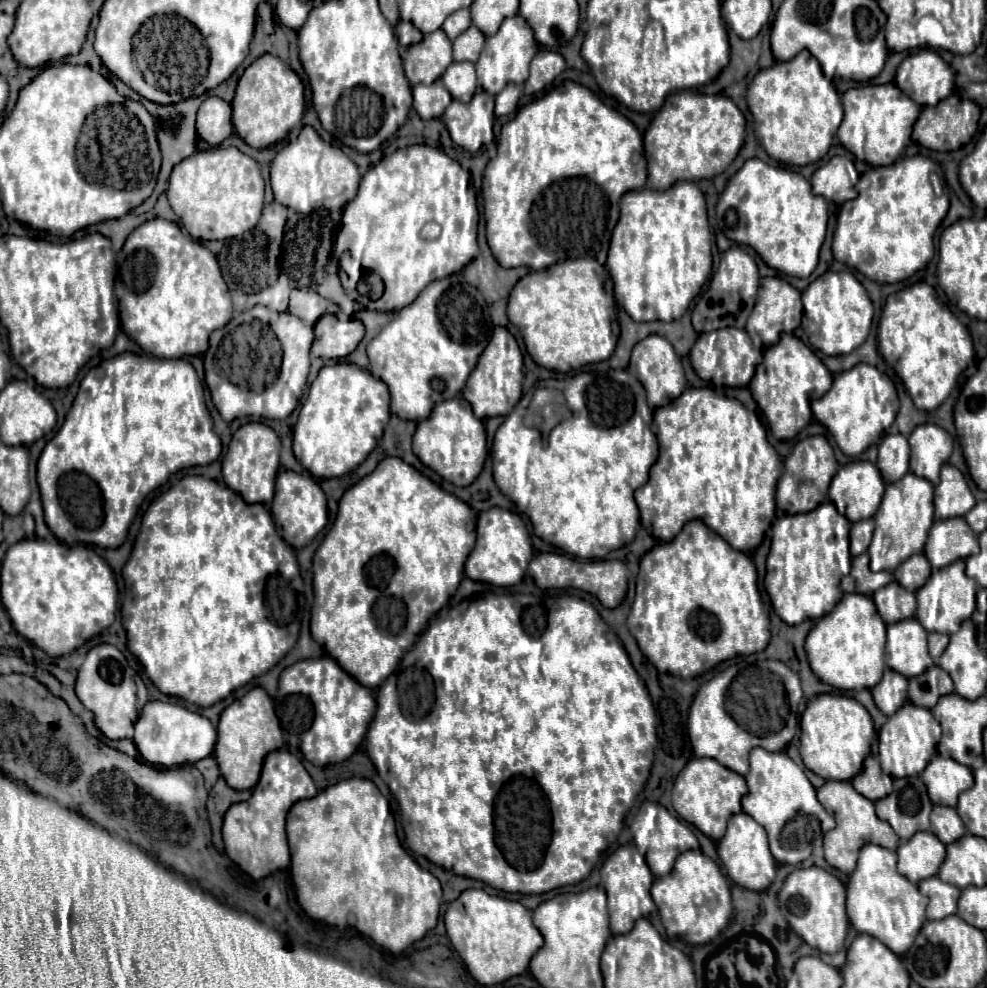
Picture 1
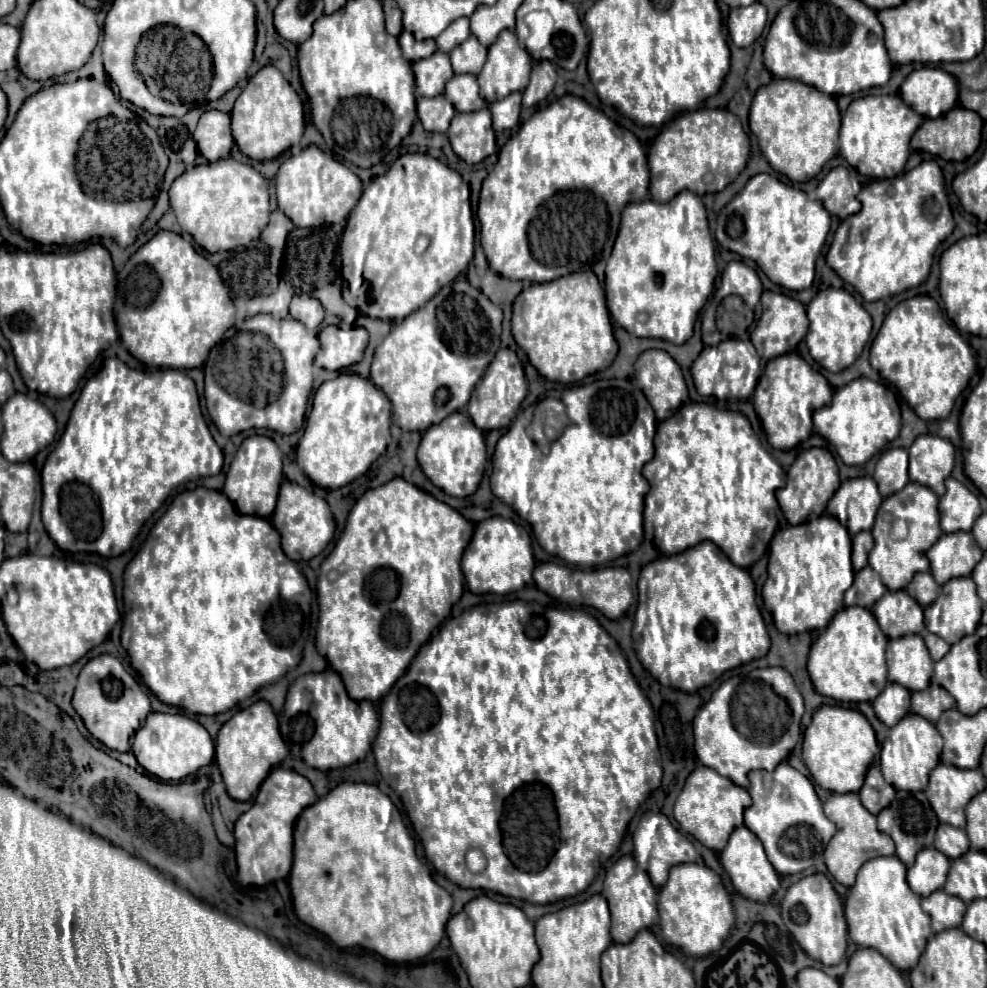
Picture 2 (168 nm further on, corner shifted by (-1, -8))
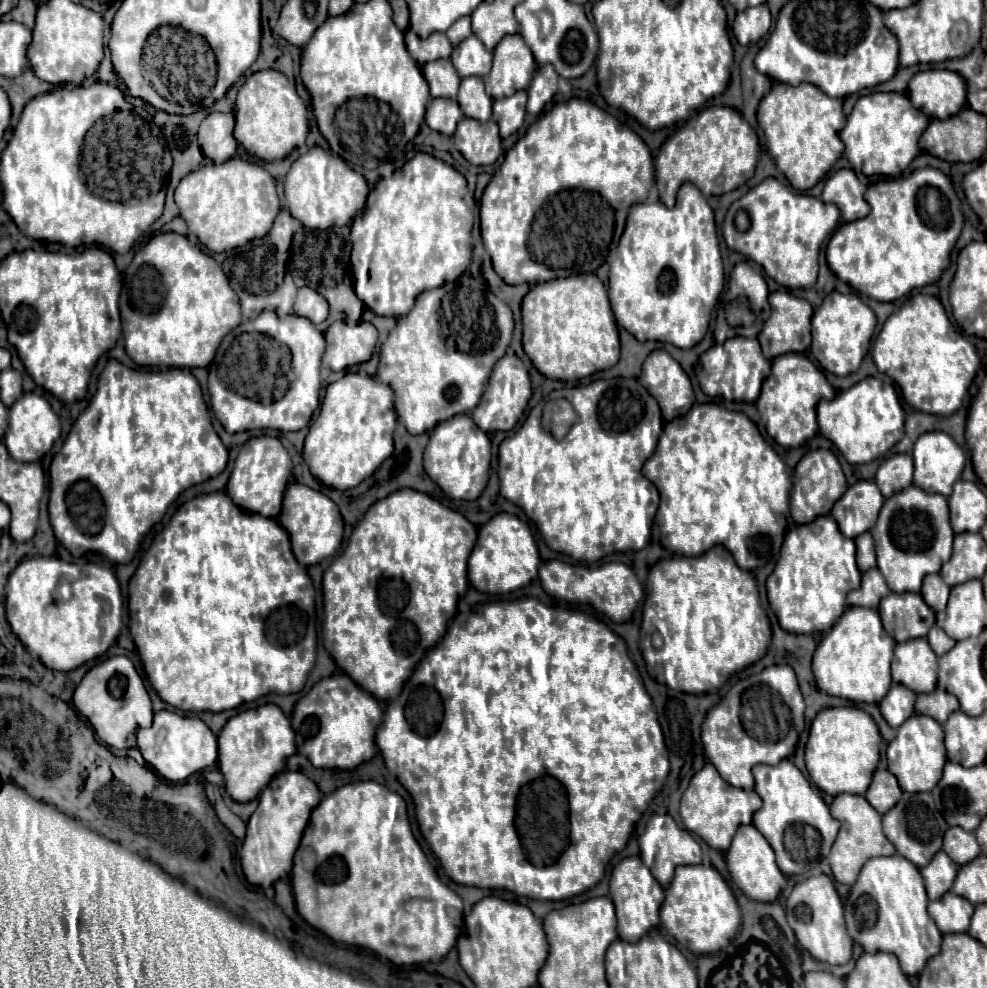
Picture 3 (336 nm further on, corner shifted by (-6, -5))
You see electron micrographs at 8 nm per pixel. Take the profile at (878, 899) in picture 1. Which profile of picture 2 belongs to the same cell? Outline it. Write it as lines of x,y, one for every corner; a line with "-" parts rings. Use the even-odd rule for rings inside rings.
896,855
876,857
860,867
856,883
846,897
844,915
848,915
850,939
860,947
874,947
900,971
910,971
914,963
918,963
926,941
932,935
930,915
920,907
920,897
910,891
906,883
906,865
902,865

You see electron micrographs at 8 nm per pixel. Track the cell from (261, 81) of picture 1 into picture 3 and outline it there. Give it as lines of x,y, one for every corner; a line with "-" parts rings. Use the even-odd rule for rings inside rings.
259,70
255,72
239,90
237,106
235,106
235,138
237,142
253,156
263,160
281,160
293,148
303,146
309,122
307,122
307,106
297,96
295,84
279,70

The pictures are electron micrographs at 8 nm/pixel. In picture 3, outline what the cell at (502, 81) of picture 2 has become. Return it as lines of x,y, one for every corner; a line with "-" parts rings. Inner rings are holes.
509,34
493,50
491,72
485,76
487,94
491,98
503,98
511,96
511,92
525,90
535,70
537,62
521,34

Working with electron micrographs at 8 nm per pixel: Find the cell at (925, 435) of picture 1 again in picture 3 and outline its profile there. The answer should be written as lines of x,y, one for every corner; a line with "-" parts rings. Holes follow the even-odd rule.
927,432
917,438
913,448
915,476
913,484
925,492
951,494
965,466
963,448
945,432

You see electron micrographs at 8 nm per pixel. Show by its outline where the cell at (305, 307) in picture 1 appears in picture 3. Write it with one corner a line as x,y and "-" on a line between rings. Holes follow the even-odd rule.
301,288
295,300
295,314
309,318
313,324
321,324
327,318
327,300
311,288

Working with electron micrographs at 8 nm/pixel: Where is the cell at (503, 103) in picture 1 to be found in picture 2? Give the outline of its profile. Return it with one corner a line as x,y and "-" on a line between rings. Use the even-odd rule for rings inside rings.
510,93
506,99
494,101
490,105
490,113
494,119
494,131
506,131
518,125
520,109
522,109
522,93

